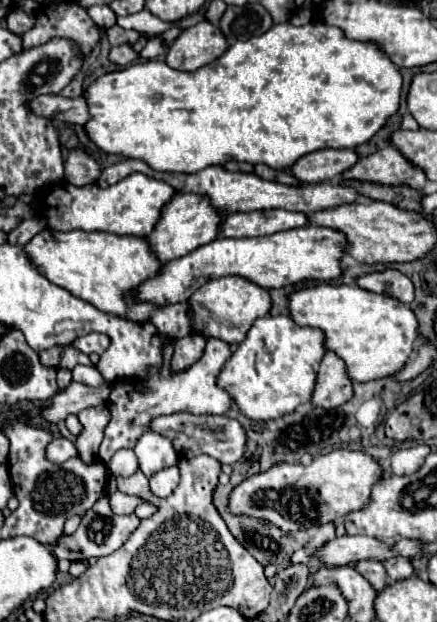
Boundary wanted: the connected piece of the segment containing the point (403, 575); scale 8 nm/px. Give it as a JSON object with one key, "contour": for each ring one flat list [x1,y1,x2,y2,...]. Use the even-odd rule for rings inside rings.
{"contour":[[389,559,385,561,385,569,389,575,389,581,397,581,397,579,409,579,413,575,413,565,409,559]]}

